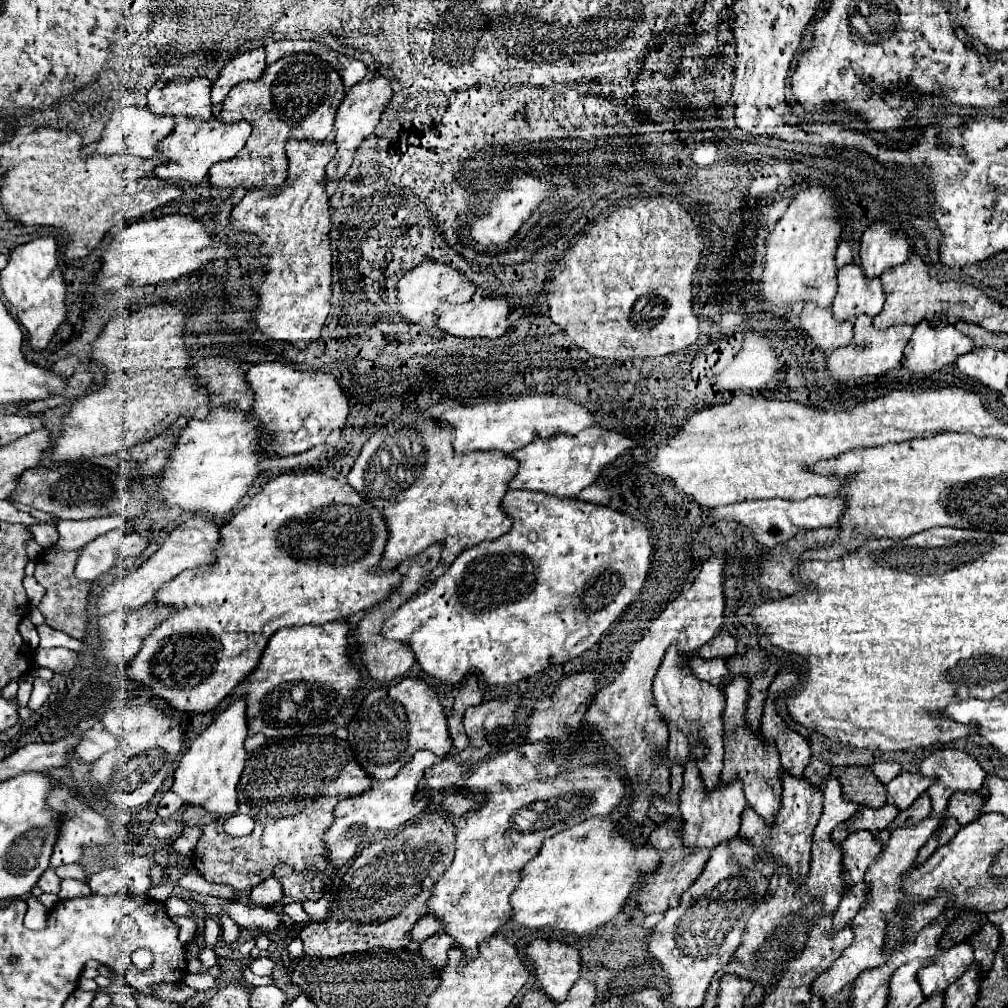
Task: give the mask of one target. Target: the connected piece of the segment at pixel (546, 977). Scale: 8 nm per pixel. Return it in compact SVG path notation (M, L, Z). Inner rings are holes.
M534 939L526 947L526 957L534 965L538 989L556 1003L564 1001L568 989L580 977L580 953L558 941Z

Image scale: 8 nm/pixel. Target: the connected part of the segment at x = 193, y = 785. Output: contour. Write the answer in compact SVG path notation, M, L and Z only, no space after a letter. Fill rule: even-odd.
M234 701L224 713L220 713L214 723L208 725L188 747L184 757L180 759L174 771L174 785L172 791L186 803L198 805L208 813L230 817L238 811L238 795L236 785L246 765L246 749L244 741L248 737L246 725L246 703Z

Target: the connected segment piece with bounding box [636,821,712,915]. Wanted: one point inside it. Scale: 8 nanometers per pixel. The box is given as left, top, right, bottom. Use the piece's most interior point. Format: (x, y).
(679, 866)

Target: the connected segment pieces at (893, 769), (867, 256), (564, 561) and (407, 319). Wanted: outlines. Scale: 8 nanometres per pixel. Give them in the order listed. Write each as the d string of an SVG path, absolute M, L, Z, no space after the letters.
M880 761L880 763L876 763L876 765L872 767L872 773L874 773L884 785L888 785L900 771L902 771L902 767L900 767L898 763L890 763L890 761Z
M888 223L872 225L860 239L860 265L868 279L902 265L910 257L910 241Z
M508 491L500 507L510 517L512 529L492 543L480 543L460 553L426 593L406 601L382 625L382 635L392 641L404 641L414 651L422 671L440 683L454 685L470 669L478 669L488 685L510 685L550 665L578 657L596 645L602 633L620 617L648 575L650 535L640 521L628 515L536 491Z
M426 261L424 265L414 267L412 271L408 271L398 283L398 315L404 323L426 323L426 319L434 313L434 309L440 303L466 303L472 299L476 287L468 283L468 279L464 275L460 275L454 267L444 265L444 263L434 263L434 261Z

